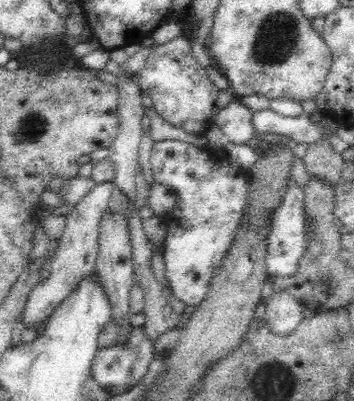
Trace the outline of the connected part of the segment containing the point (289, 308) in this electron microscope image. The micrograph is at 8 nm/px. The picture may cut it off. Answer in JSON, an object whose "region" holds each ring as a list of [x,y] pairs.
{"region":[[[283,289],[274,291],[271,300],[266,302],[264,320],[277,334],[290,334],[304,319],[303,305]]]}

